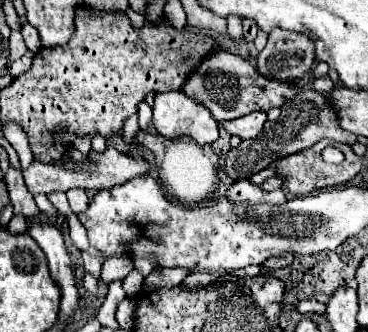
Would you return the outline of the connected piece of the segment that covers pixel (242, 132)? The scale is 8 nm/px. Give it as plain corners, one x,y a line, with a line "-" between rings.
254,112
248,116
236,118
236,120
226,120
226,122
222,122
222,126
230,136
238,136
240,140
252,140
260,134
264,122
266,122
266,114

